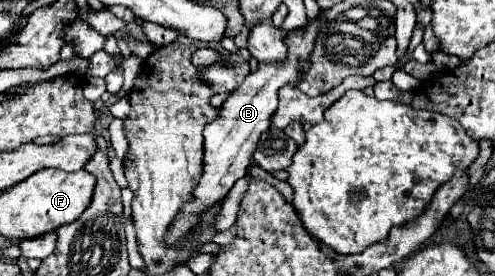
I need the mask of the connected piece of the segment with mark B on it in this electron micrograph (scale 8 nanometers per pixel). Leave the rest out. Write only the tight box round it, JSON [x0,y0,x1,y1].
[165,21,321,245]

